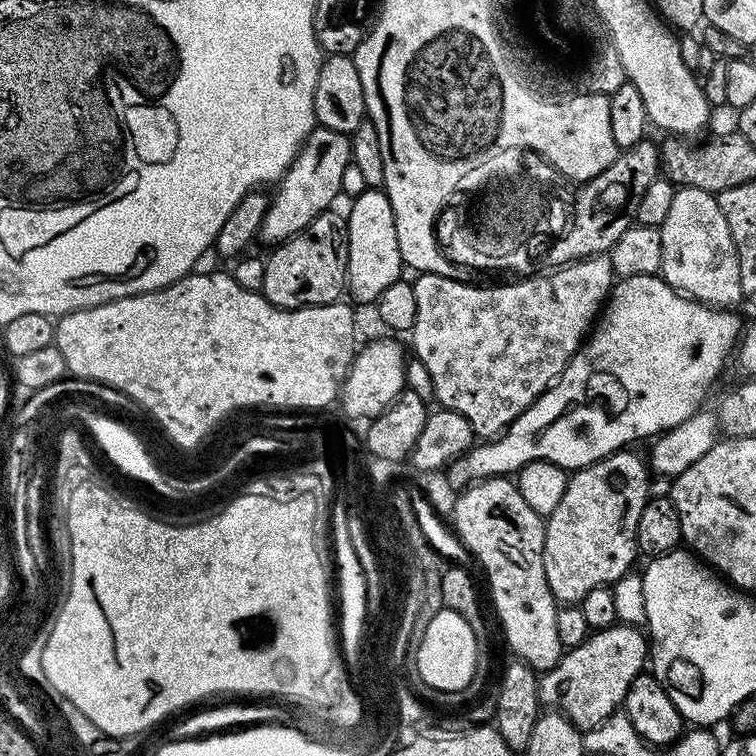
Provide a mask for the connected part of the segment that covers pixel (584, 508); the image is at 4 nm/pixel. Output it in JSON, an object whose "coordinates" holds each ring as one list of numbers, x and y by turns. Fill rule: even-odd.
{"coordinates":[[636,450,611,452,606,458,594,462,585,468,577,468,569,475,566,494,562,502,554,506,544,525,544,565,546,582,560,604,579,604,590,590,611,586,628,575,632,563,638,557,636,535,638,517,642,515,642,506,650,499,648,486,650,469,645,457]]}

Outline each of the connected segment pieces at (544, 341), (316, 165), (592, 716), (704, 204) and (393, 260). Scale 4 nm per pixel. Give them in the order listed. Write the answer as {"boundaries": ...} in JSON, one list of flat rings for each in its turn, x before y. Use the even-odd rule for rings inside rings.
{"boundaries":[[[608,254,577,260,575,263,557,267,556,270,557,272,552,272,549,276,532,276,529,280,516,280,513,284,492,284,489,288,479,288,476,284,463,284,460,278,439,276,429,272,417,275,411,281,414,286,414,299,418,305,418,318,410,333,412,348,416,351,413,352,415,359,420,360,422,366,426,366,426,371,430,374,430,382,434,382,435,403,441,408,449,408,462,414,470,422,473,437,495,438,499,436,512,425,514,418,518,418,518,414,525,412,550,385,556,383,556,379,563,374,564,367,572,360,572,355,580,349,580,345,589,335,590,329,595,325,614,287,612,257]],[[313,127,304,145,293,158,291,166,275,185,276,193,271,193,259,235,272,240,271,242,288,240,310,226,310,222,314,222,320,212,329,211,333,207,332,199,341,195,342,174,351,159,352,145,345,133]],[[617,622,603,628,601,632,592,632,581,644,567,649,558,663,539,677,538,698,545,709,559,712,580,733,585,734,621,711,626,690,630,690,630,682,634,682,634,678,638,678,640,673,645,671,649,656,649,637,639,627]],[[680,188,674,194,666,222,662,222,659,229,664,251,659,275,668,285,701,304,721,310,741,303,740,259,730,238,730,226,713,193,697,188]],[[365,190,351,201,352,209,346,212,348,222,348,278,346,281,347,295,353,301,371,305,379,300,382,290,395,280,401,279,404,259,398,250,398,230,394,226,394,210,390,206,390,198,382,190]]]}

